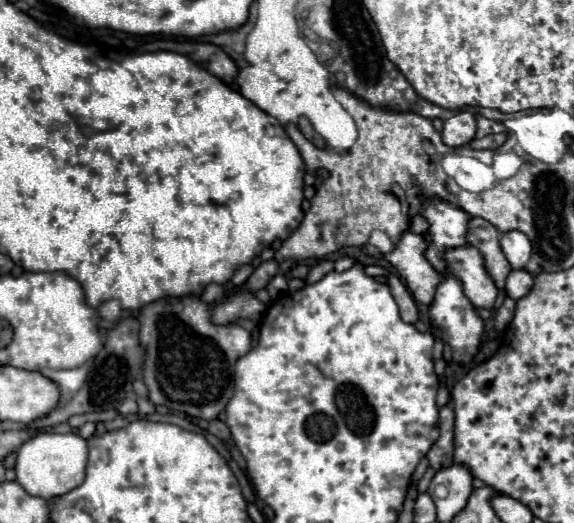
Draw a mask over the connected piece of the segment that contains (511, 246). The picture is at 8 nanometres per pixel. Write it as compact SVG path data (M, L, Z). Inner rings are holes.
M516 230L506 232L506 234L502 234L500 244L514 270L526 266L526 262L530 260L530 254L532 254L532 244L530 244L528 236L524 236L524 232L516 232Z

